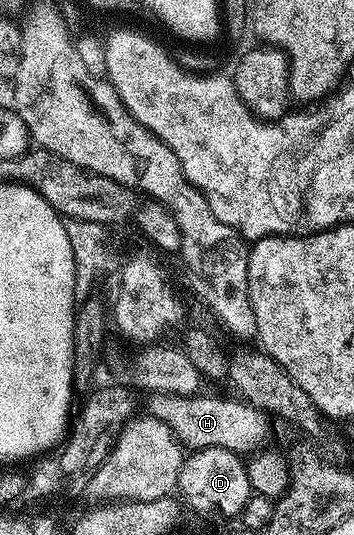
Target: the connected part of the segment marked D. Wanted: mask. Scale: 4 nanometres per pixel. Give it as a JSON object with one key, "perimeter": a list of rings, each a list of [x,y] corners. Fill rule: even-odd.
{"perimeter":[[[212,447],[191,452],[180,467],[177,496],[187,501],[198,513],[218,513],[222,517],[237,518],[244,503],[252,495],[243,458],[231,449]]]}

